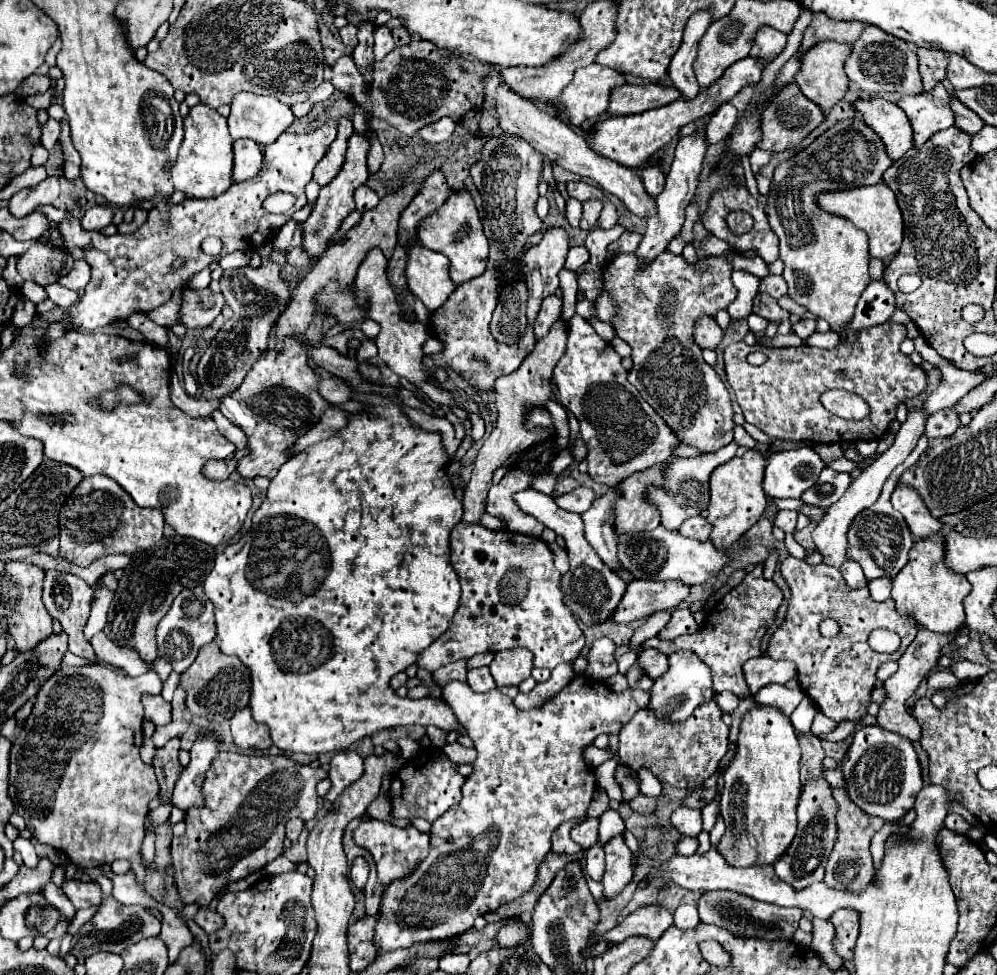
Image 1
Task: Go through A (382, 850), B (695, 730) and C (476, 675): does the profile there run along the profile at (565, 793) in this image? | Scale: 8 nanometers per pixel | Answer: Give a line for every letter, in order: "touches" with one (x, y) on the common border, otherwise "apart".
A: touches (418, 865)
B: touches (630, 719)
C: touches (478, 691)

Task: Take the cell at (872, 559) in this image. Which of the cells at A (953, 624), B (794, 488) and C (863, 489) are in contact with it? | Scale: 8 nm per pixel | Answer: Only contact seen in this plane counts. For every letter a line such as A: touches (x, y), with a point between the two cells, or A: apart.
A: touches (907, 560)
B: apart
C: touches (878, 497)

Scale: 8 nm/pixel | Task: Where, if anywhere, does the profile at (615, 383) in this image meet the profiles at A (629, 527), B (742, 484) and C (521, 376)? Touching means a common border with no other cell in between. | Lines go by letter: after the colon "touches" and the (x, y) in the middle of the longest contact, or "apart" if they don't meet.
A: touches (639, 471)
B: apart
C: touches (563, 352)

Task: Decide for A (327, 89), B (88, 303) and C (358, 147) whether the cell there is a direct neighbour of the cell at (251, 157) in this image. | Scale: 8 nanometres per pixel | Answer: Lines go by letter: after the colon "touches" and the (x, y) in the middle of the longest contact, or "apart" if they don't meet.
A: apart
B: touches (256, 173)
C: apart

